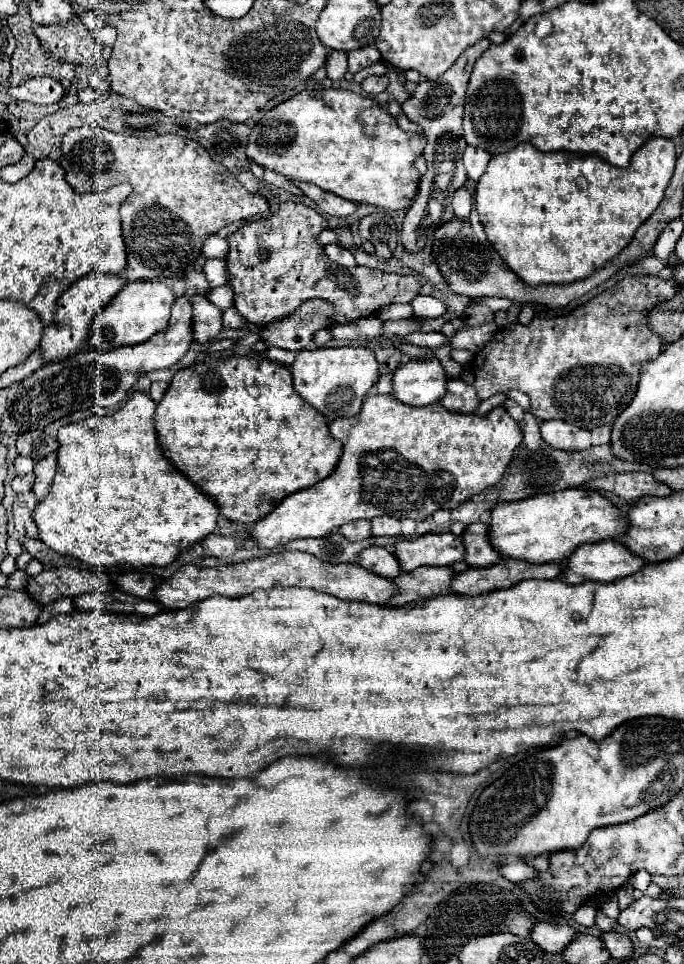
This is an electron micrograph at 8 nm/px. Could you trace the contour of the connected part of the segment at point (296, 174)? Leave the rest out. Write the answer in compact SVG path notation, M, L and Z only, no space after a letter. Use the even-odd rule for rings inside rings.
M320 89L320 91L302 91L270 109L254 125L250 133L246 157L284 177L314 183L320 189L336 193L344 199L398 211L410 207L416 195L420 173L414 169L412 163L422 153L424 145L426 137L422 133L402 131L396 119L374 99L344 89Z

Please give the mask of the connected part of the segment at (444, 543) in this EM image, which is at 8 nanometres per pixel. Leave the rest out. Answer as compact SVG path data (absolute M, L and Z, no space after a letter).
M428 533L416 541L398 541L394 555L398 557L404 573L422 565L452 565L462 561L462 539L452 533Z

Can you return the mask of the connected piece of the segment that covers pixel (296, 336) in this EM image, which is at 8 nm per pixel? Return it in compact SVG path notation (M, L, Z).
M312 299L298 307L294 315L278 319L264 327L260 335L268 345L298 351L310 345L312 335L318 329L328 329L330 325L330 303L326 303L324 299Z

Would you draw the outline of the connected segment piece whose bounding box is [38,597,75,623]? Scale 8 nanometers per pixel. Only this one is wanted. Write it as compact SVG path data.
M64 597L58 599L58 601L54 601L54 603L50 603L50 605L44 605L44 607L42 607L42 617L38 619L38 623L46 623L46 621L48 621L48 615L50 615L50 617L58 617L58 615L70 614L74 611L75 606L73 599Z

